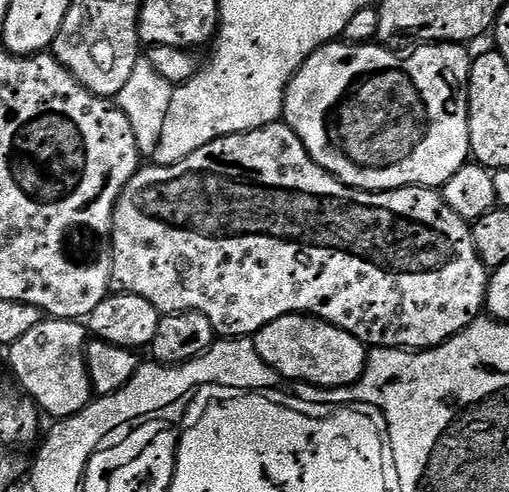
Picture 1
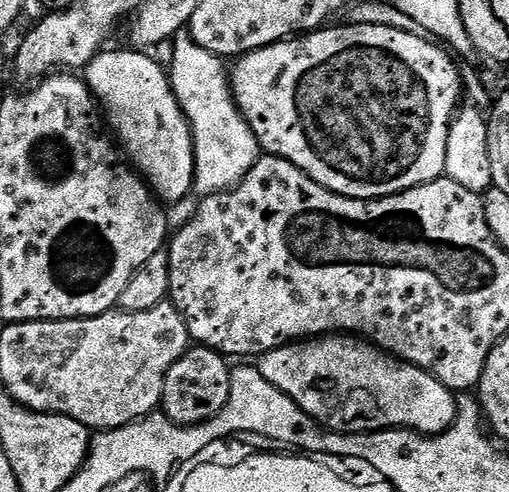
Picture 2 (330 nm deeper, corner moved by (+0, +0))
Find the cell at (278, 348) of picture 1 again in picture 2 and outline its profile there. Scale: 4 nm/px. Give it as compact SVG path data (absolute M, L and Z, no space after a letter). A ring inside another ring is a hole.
M351 334L286 344L259 357L258 367L266 382L286 393L329 432L363 434L402 428L435 436L456 420L457 397L442 382Z

